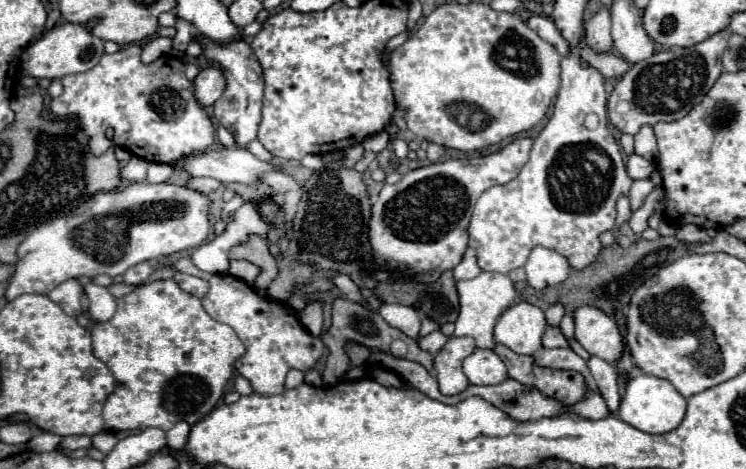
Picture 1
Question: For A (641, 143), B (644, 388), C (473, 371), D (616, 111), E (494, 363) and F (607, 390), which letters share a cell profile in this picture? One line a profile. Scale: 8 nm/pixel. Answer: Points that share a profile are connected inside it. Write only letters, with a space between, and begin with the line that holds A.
A
B
C E
D
F

